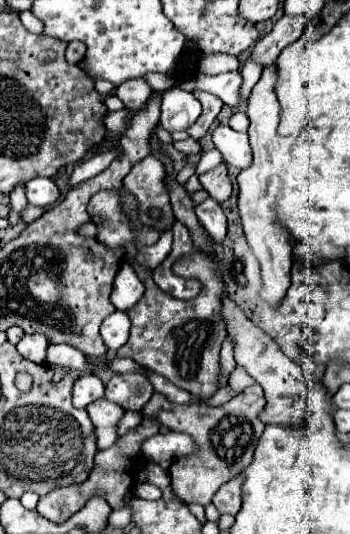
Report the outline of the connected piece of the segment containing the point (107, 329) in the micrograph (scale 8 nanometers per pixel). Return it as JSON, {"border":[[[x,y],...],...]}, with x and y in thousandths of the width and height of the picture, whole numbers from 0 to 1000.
{"border":[[[326,582],[320,590],[309,590],[286,612],[286,624],[291,624],[291,635],[303,642],[303,650],[314,657],[337,657],[360,639],[366,639],[366,627],[371,627],[371,601],[366,601],[366,590],[349,586],[349,582]]]}

